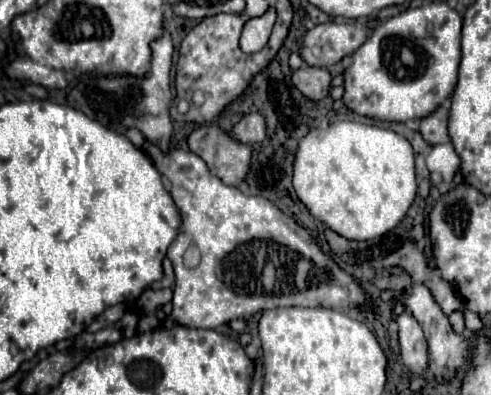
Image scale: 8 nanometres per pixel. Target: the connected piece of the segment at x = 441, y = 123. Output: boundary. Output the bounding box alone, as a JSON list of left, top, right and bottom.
[420,100,450,144]

